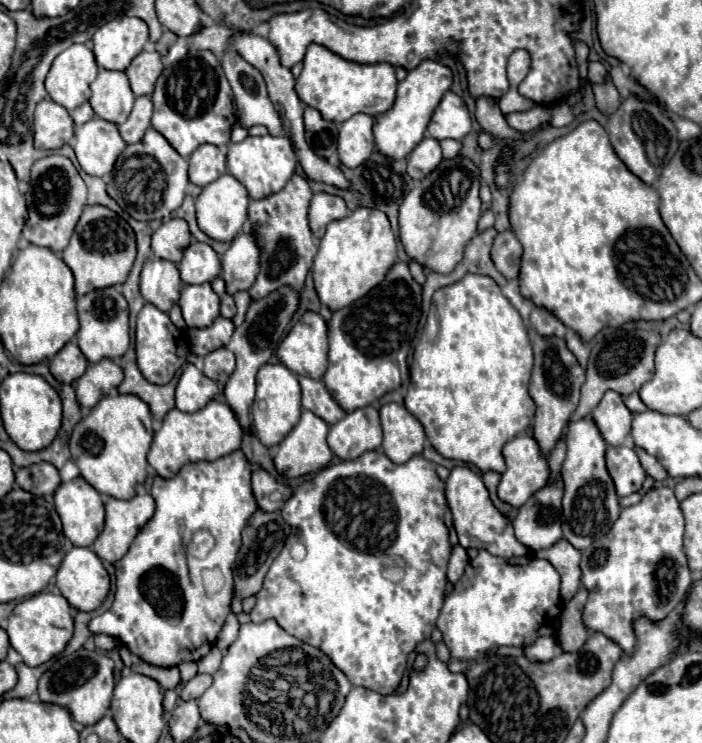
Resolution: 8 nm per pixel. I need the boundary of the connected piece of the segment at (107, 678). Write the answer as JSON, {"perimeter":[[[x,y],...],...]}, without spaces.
{"perimeter":[[[84,650],[70,656],[62,656],[54,662],[50,670],[46,670],[38,682],[38,696],[42,702],[64,706],[74,722],[82,726],[96,724],[104,714],[108,714],[110,700],[114,690],[114,662],[100,650]]]}

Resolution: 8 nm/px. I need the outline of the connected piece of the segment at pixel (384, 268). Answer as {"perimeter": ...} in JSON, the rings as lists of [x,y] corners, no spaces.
{"perimeter":[[[356,208],[350,216],[328,224],[312,266],[314,286],[320,302],[336,312],[366,296],[394,266],[396,248],[398,244],[390,222],[386,214],[376,208]]]}

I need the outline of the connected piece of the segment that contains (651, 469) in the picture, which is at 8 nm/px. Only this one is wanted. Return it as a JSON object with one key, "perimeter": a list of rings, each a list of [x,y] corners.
{"perimeter":[[[636,448],[636,452],[638,452],[638,458],[640,458],[640,464],[642,464],[642,468],[646,470],[646,474],[648,476],[652,476],[654,480],[658,480],[658,482],[662,482],[662,480],[666,480],[668,478],[668,472],[666,472],[666,468],[654,458],[654,456],[650,456],[650,454],[646,454],[644,450],[640,450],[640,448]]]}

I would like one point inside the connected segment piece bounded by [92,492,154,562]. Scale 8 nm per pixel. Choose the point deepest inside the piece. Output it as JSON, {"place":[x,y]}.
{"place":[124,518]}

